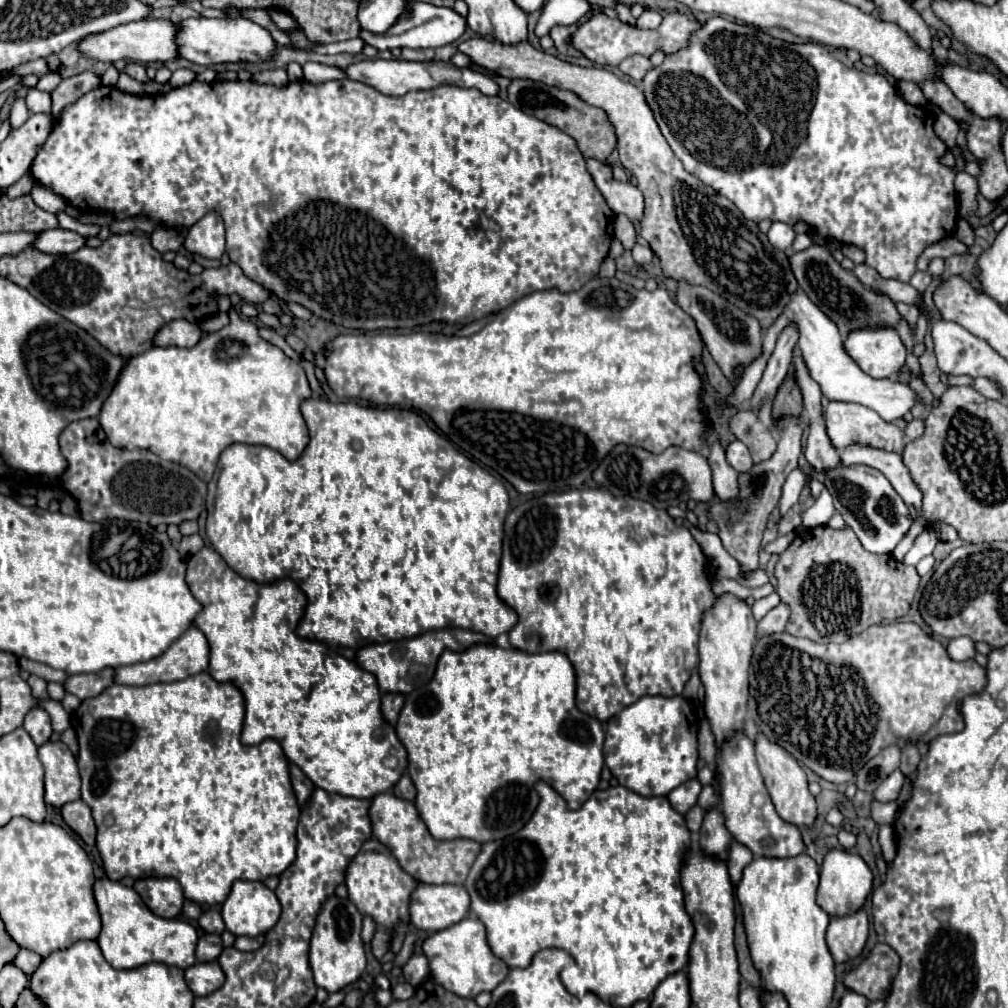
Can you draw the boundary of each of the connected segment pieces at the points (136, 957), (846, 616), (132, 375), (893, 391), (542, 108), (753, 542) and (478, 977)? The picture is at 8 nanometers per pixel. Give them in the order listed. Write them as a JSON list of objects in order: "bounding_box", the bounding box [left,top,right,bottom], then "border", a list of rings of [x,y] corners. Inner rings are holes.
[{"bounding_box":[95,879,197,969],"border":[[[101,879],[95,883],[95,899],[99,905],[103,929],[97,939],[105,959],[115,969],[135,969],[145,963],[165,963],[179,969],[195,965],[195,947],[197,947],[197,929],[181,919],[163,919],[153,915],[147,905],[137,897],[131,887],[121,885],[119,881]]]},{"bounding_box":[775,525,919,643],"border":[[[825,525],[805,529],[795,537],[795,541],[779,555],[775,577],[775,591],[781,595],[781,601],[791,607],[787,633],[795,637],[807,637],[817,643],[843,643],[875,623],[895,621],[907,615],[913,595],[919,587],[919,573],[915,571],[915,567],[905,567],[891,555],[875,555],[865,551],[849,527],[837,531]]]},{"bounding_box":[99,315,311,483],"border":[[[237,315],[231,317],[227,327],[205,335],[195,347],[151,347],[131,357],[101,409],[99,423],[115,447],[149,449],[167,461],[191,469],[209,483],[221,451],[233,443],[267,445],[289,461],[295,461],[309,443],[307,425],[299,409],[309,397],[311,387],[303,367],[289,359],[279,347],[261,339],[249,319]]]},{"bounding_box":[787,293,915,421],"border":[[[795,293],[791,297],[791,303],[787,305],[789,311],[793,313],[791,319],[799,327],[799,349],[805,357],[805,365],[809,369],[809,375],[819,383],[821,393],[829,401],[849,401],[849,403],[859,403],[869,409],[873,409],[883,421],[897,421],[901,419],[915,403],[915,393],[909,389],[907,383],[899,383],[895,377],[885,377],[885,379],[873,379],[867,373],[859,369],[859,365],[847,355],[843,347],[843,337],[833,321],[809,301],[807,295]]]},{"bounding_box":[507,79,617,161],"border":[[[513,79],[511,85],[507,87],[507,95],[509,95],[509,101],[517,109],[521,109],[521,111],[545,121],[547,125],[553,125],[553,127],[561,129],[563,133],[571,135],[577,141],[579,151],[585,157],[605,161],[611,155],[611,151],[617,147],[617,135],[613,133],[613,125],[609,125],[605,111],[597,109],[593,105],[585,105],[585,101],[581,101],[575,93],[563,91],[563,89],[545,85],[545,83],[529,81],[529,79]]]},{"bounding_box":[707,415,803,571],"border":[[[803,415],[791,417],[787,421],[787,427],[777,443],[777,451],[769,461],[751,467],[747,473],[739,473],[737,497],[729,501],[709,501],[707,515],[711,521],[717,523],[719,539],[723,541],[723,547],[741,563],[743,571],[753,571],[757,567],[757,553],[761,547],[765,525],[769,521],[771,511],[781,499],[781,487],[787,475],[797,467],[797,459],[801,455],[801,443],[803,443]]]},{"bounding_box":[423,917,509,997],"border":[[[465,917],[449,929],[433,933],[423,943],[423,953],[429,959],[433,979],[459,997],[477,997],[483,991],[493,991],[509,973],[509,967],[491,951],[485,925],[471,917]]]}]

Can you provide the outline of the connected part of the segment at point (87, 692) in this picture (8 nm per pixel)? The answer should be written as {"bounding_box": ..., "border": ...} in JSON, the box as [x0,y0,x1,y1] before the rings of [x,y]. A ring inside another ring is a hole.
{"bounding_box":[65,669,115,701],"border":[[[103,669],[99,673],[81,673],[81,675],[69,675],[65,681],[65,691],[77,695],[81,701],[89,697],[97,697],[97,693],[103,693],[109,685],[113,685],[115,669]]]}

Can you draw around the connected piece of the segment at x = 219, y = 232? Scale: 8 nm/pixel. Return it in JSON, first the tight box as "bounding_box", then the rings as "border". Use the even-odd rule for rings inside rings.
{"bounding_box":[183,213,225,259],"border":[[[207,213],[189,229],[183,247],[191,255],[201,255],[205,259],[221,259],[221,255],[225,253],[225,227],[221,217],[217,213]]]}

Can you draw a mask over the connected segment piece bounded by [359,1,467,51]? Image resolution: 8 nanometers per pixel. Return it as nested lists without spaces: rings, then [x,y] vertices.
[[[411,3],[411,11],[407,11],[385,35],[373,35],[369,31],[361,31],[359,37],[365,39],[367,45],[377,47],[379,51],[395,49],[395,47],[411,47],[411,49],[425,49],[425,47],[443,47],[457,41],[463,31],[467,29],[467,21],[457,15],[453,9],[435,7],[429,3]]]

